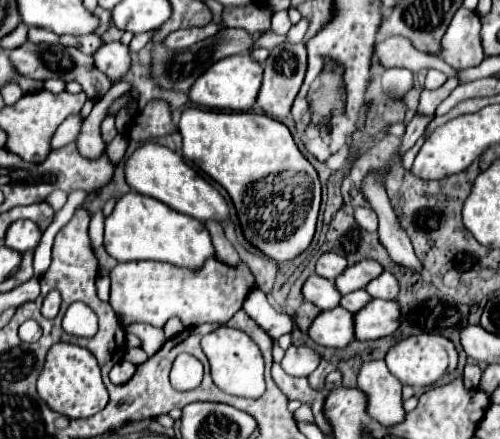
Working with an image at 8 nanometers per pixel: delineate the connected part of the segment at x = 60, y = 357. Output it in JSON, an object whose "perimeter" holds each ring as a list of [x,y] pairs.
{"perimeter":[[[54,344],[46,356],[42,376],[38,378],[38,394],[50,410],[68,418],[90,418],[108,403],[108,390],[100,376],[100,366],[92,352],[74,344]]]}

